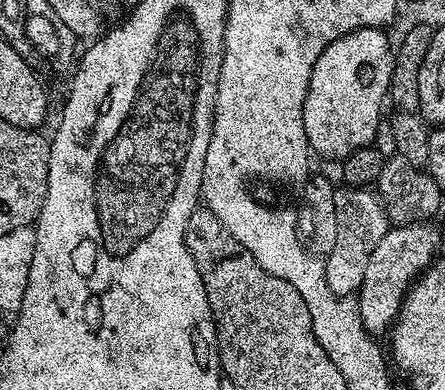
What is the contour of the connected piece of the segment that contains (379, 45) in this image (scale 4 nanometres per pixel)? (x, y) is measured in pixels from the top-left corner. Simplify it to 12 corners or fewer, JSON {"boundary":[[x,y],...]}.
{"boundary":[[356,28],[316,56],[308,149],[342,162],[376,143],[393,44]]}

